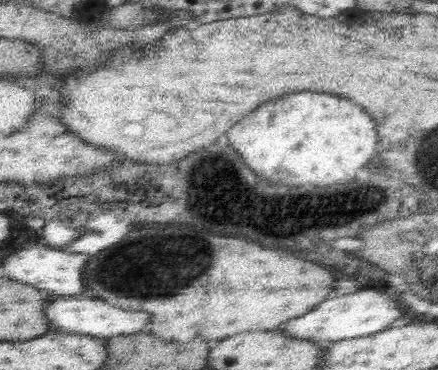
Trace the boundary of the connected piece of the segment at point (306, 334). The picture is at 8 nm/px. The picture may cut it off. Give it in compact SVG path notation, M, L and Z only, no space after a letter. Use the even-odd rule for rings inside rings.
M360 290L354 294L346 294L346 296L338 296L338 298L320 302L310 312L284 322L279 331L294 340L305 340L326 347L326 344L339 340L350 340L376 334L386 324L394 322L400 316L402 316L400 302L398 305L394 300L390 300L384 294L374 292L374 290Z

